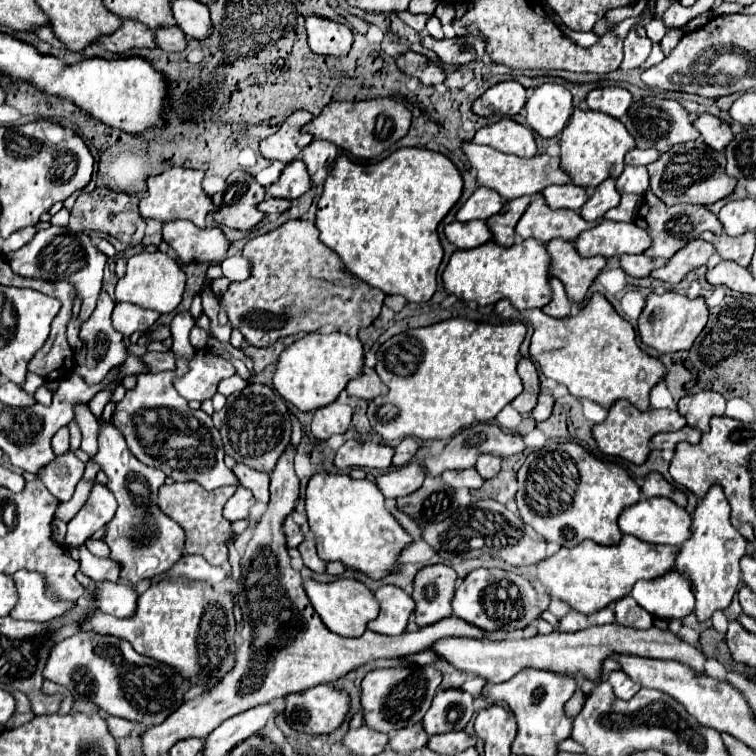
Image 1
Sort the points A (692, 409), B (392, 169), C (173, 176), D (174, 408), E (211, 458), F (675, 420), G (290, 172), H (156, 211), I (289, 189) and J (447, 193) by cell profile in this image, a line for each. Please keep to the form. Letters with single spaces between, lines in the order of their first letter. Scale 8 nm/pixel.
A
B J
C H
D E
F
G I

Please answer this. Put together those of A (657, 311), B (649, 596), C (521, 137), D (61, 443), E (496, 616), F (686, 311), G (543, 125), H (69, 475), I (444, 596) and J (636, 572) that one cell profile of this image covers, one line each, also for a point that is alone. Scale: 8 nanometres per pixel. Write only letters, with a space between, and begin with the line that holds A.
A F
B
C
D
E
G
H
I
J

